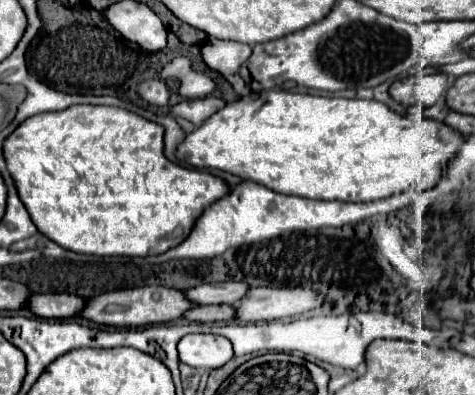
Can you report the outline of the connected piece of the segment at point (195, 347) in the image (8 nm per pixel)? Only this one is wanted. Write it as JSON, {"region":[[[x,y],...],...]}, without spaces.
{"region":[[[187,334],[177,344],[179,360],[193,368],[219,368],[233,358],[231,342],[215,334]]]}

